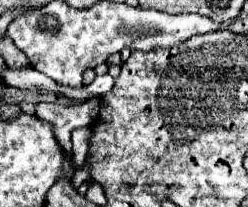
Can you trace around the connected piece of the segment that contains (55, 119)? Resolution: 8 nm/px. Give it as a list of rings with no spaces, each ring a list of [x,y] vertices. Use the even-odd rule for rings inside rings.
[[[90,99],[78,105],[58,105],[58,103],[38,103],[36,105],[36,117],[42,121],[48,121],[56,133],[56,141],[60,149],[64,149],[64,155],[72,157],[72,143],[70,133],[78,127],[88,127],[96,121],[100,109],[98,99]]]

